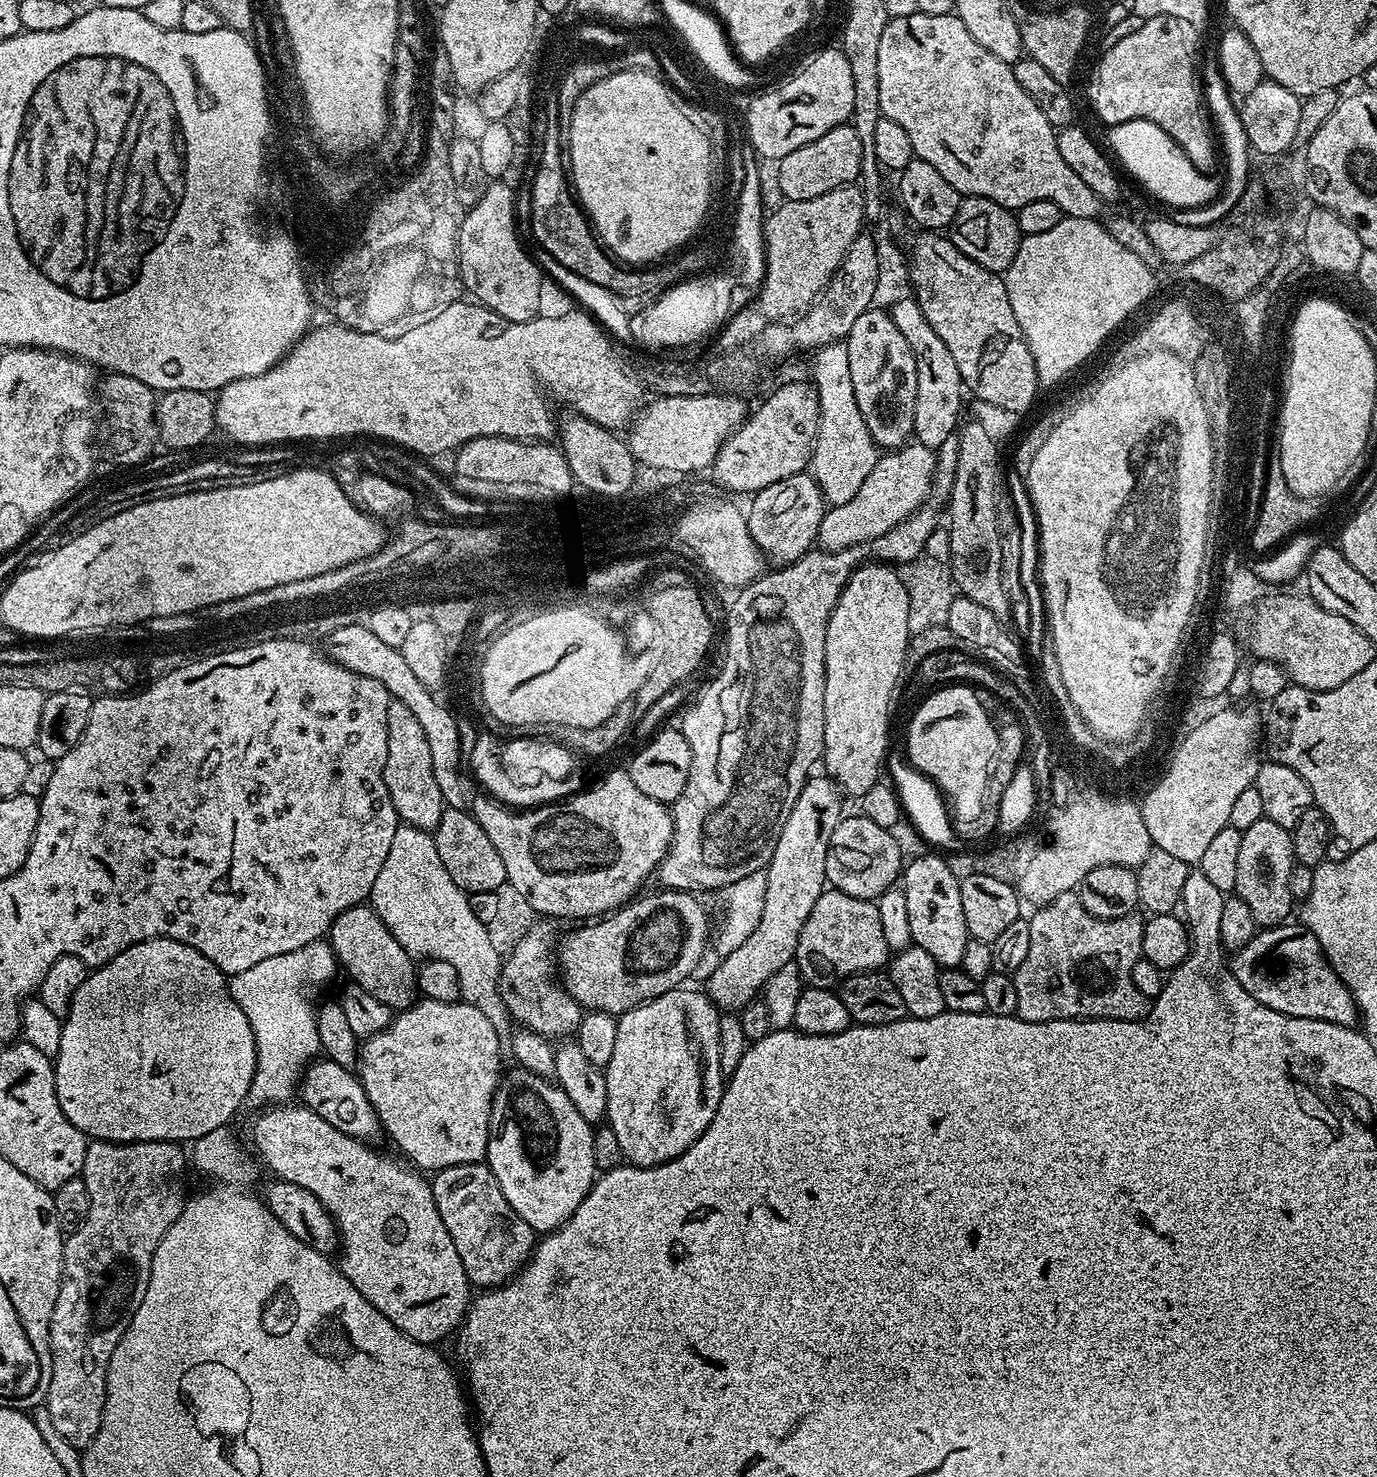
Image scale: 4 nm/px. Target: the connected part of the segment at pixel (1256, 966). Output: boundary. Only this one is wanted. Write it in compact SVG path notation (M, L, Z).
M1292 923L1278 924L1275 928L1260 928L1256 936L1250 938L1250 942L1246 942L1246 946L1242 946L1242 950L1231 957L1230 970L1234 978L1242 986L1242 990L1246 990L1246 994L1258 998L1258 1002L1270 1010L1278 1010L1294 1018L1314 1018L1347 1028L1353 1027L1358 1020L1358 1009L1347 986L1340 981L1338 974L1320 951L1318 938L1314 938L1312 931L1304 927L1303 923Z

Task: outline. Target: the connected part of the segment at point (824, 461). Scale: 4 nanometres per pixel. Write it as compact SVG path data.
M843 341L827 344L813 353L812 382L819 394L819 428L812 451L812 474L824 490L829 505L850 502L867 475L879 460L880 454L869 434L868 423L862 418L854 395L850 375L850 360Z

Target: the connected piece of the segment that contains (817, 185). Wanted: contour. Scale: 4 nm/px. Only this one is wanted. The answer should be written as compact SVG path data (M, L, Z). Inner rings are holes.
M851 123L840 124L834 130L826 130L822 138L814 138L814 142L798 146L798 150L782 157L775 165L776 184L784 200L818 198L826 190L853 183L860 175L861 166L862 144L858 142L858 135Z

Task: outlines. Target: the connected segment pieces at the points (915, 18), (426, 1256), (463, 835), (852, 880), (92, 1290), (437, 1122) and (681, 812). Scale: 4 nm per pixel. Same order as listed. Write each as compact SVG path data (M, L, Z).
M915 12L909 16L893 16L889 19L879 43L878 95L881 99L883 119L898 122L898 126L902 126L902 130L906 130L915 159L930 162L930 166L934 166L934 170L938 170L938 174L942 174L942 178L946 178L946 182L950 182L950 186L954 186L954 190L958 190L961 197L990 198L990 202L998 202L998 206L1009 210L1018 210L1022 206L1026 206L1026 202L1045 200L1054 202L1054 206L1058 206L1064 216L1095 220L1101 215L1099 213L1100 207L1102 207L1100 196L1094 194L1094 190L1090 190L1090 186L1086 186L1086 182L1082 182L1082 178L1078 178L1078 174L1074 174L1074 170L1070 170L1070 166L1066 166L1062 154L1058 154L1057 129L1053 128L1050 122L1046 122L1046 114L1042 114L1042 110L1038 110L1038 102L1034 102L1034 98L1030 98L1030 94L1026 94L1026 90L1022 90L1022 86L1018 86L1018 78L1014 78L1012 65L1002 62L1002 58L994 58L994 54L990 54L990 50L986 50L986 46L978 46L978 42L974 42L974 37L971 36L970 30L966 30L966 26L962 26L962 22L956 15L943 16L942 14Z
M285 1102L265 1107L261 1112L264 1113L252 1124L253 1149L251 1148L251 1151L253 1153L255 1153L254 1151L260 1152L261 1162L273 1172L271 1175L275 1179L294 1182L298 1186L310 1190L310 1194L314 1194L314 1198L318 1198L318 1202L322 1202L326 1206L326 1210L334 1218L336 1227L340 1230L338 1267L340 1273L352 1283L354 1290L358 1290L358 1294L362 1294L362 1298L366 1298L366 1302L370 1302L374 1306L374 1310L378 1310L383 1316L390 1318L390 1322L394 1322L394 1326L398 1326L398 1330L402 1330L402 1334L414 1338L414 1342L436 1346L439 1345L439 1340L446 1339L448 1335L451 1337L464 1323L464 1316L468 1313L468 1305L473 1299L474 1292L468 1283L468 1275L462 1266L462 1258L458 1258L458 1250L450 1239L446 1225L442 1223L442 1214L438 1214L438 1206L434 1206L431 1183L415 1167L409 1166L403 1159L397 1158L395 1155L393 1155L394 1157L387 1156L386 1153L372 1148L376 1146L371 1143L358 1138L350 1138L350 1134L342 1134L342 1130L330 1126L330 1122L326 1122L326 1118L314 1114L314 1110L304 1107L303 1103Z
M445 807L434 835L442 863L446 865L450 878L454 878L454 882L458 882L464 892L500 892L508 884L502 857L499 856L498 850L494 850L494 842L486 838L486 830L478 826L471 811L463 812L457 808Z
M863 814L855 815L845 815L834 834L830 834L830 846L826 850L827 883L837 892L845 892L859 900L875 901L901 879L900 844L889 829L870 822Z
M92 1140L86 1150L84 1159L84 1171L82 1179L86 1182L86 1190L90 1190L90 1210L82 1223L76 1225L67 1233L64 1241L64 1276L60 1280L60 1289L58 1290L58 1302L54 1302L54 1314L50 1318L50 1350L52 1351L52 1373L50 1374L50 1390L46 1407L50 1414L50 1422L54 1422L54 1430L70 1442L70 1446L81 1450L94 1442L94 1438L100 1429L102 1414L104 1413L104 1403L106 1402L106 1382L108 1381L108 1363L122 1338L122 1334L130 1326L134 1318L134 1310L142 1302L146 1294L146 1286L150 1282L150 1270L154 1262L154 1254L158 1250L158 1242L170 1230L170 1226L182 1214L186 1203L186 1196L180 1193L180 1184L176 1179L184 1172L184 1160L186 1164L186 1152L184 1152L179 1143L170 1140L159 1140L158 1142L138 1142L137 1144L115 1144L109 1140Z
M417 999L409 1008L393 1015L392 1024L378 1034L367 1037L360 1049L358 1075L370 1102L380 1119L383 1135L389 1136L400 1147L399 1155L407 1158L417 1169L428 1174L442 1171L446 1166L462 1166L463 1164L481 1163L488 1155L488 1123L492 1113L492 1100L496 1096L496 1086L502 1079L502 1061L500 1059L500 1043L498 1034L494 1034L494 1026L486 1019L486 1014L478 1010L478 1006L470 1006L460 1000L454 1002L436 1002L434 1000Z
M847 548L837 552L813 550L793 564L777 567L776 572L769 571L761 575L759 580L739 589L736 601L732 604L732 613L728 616L728 649L724 652L724 665L720 673L713 678L700 692L700 697L684 712L684 721L678 724L684 733L686 742L690 742L692 761L690 762L690 778L686 778L686 786L682 794L671 805L672 813L672 845L660 863L658 877L659 887L674 892L691 892L705 894L711 888L725 890L740 878L745 878L754 871L765 871L774 854L774 846L778 846L778 834L782 834L782 826L786 826L786 818L790 818L790 810L794 810L794 802L798 802L798 794L810 778L811 770L824 754L824 675L826 674L826 626L846 582L857 567L865 563L865 549Z

